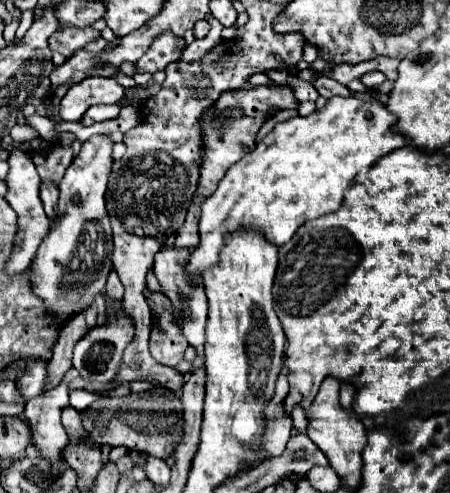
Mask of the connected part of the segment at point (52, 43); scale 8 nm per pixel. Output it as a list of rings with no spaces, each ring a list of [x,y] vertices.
[[[62,26],[60,30],[56,30],[50,40],[48,40],[48,46],[52,52],[60,52],[62,56],[70,58],[76,50],[84,48],[88,42],[100,38],[102,34],[92,28],[92,26],[86,26],[86,28],[76,28],[76,26]]]

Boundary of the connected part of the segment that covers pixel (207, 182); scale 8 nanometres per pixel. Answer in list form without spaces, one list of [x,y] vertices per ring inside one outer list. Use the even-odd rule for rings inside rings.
[[[258,86],[258,88],[238,88],[238,90],[226,90],[220,94],[220,98],[204,110],[200,118],[200,136],[202,136],[202,162],[200,162],[200,178],[198,178],[198,188],[194,192],[192,204],[188,208],[188,220],[186,224],[178,230],[176,234],[176,246],[186,246],[192,248],[198,242],[198,224],[192,224],[200,216],[200,204],[208,194],[212,194],[218,186],[218,180],[224,176],[224,172],[236,164],[238,160],[244,158],[256,144],[254,136],[258,128],[264,124],[268,110],[270,108],[288,108],[296,110],[298,100],[292,90],[292,86]]]

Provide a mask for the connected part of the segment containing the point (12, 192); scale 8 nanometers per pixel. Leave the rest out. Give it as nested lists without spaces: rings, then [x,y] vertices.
[[[10,146],[10,172],[6,176],[6,186],[8,186],[8,194],[6,200],[10,202],[10,206],[14,208],[14,212],[18,214],[18,234],[16,234],[16,244],[14,244],[14,252],[6,264],[6,272],[8,274],[18,274],[22,270],[26,270],[40,246],[40,242],[44,240],[44,236],[50,230],[50,222],[44,214],[42,208],[42,200],[40,200],[40,176],[36,174],[36,168],[32,164],[32,154],[26,150],[20,150],[16,146]]]

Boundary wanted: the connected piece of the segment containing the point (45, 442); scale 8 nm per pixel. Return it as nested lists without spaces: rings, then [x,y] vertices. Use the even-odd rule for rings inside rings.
[[[70,368],[56,388],[28,400],[22,414],[22,418],[32,426],[34,446],[40,450],[40,456],[52,464],[52,474],[56,476],[60,476],[60,450],[68,444],[68,434],[60,422],[60,414],[68,406],[68,384],[76,376],[76,368]]]

